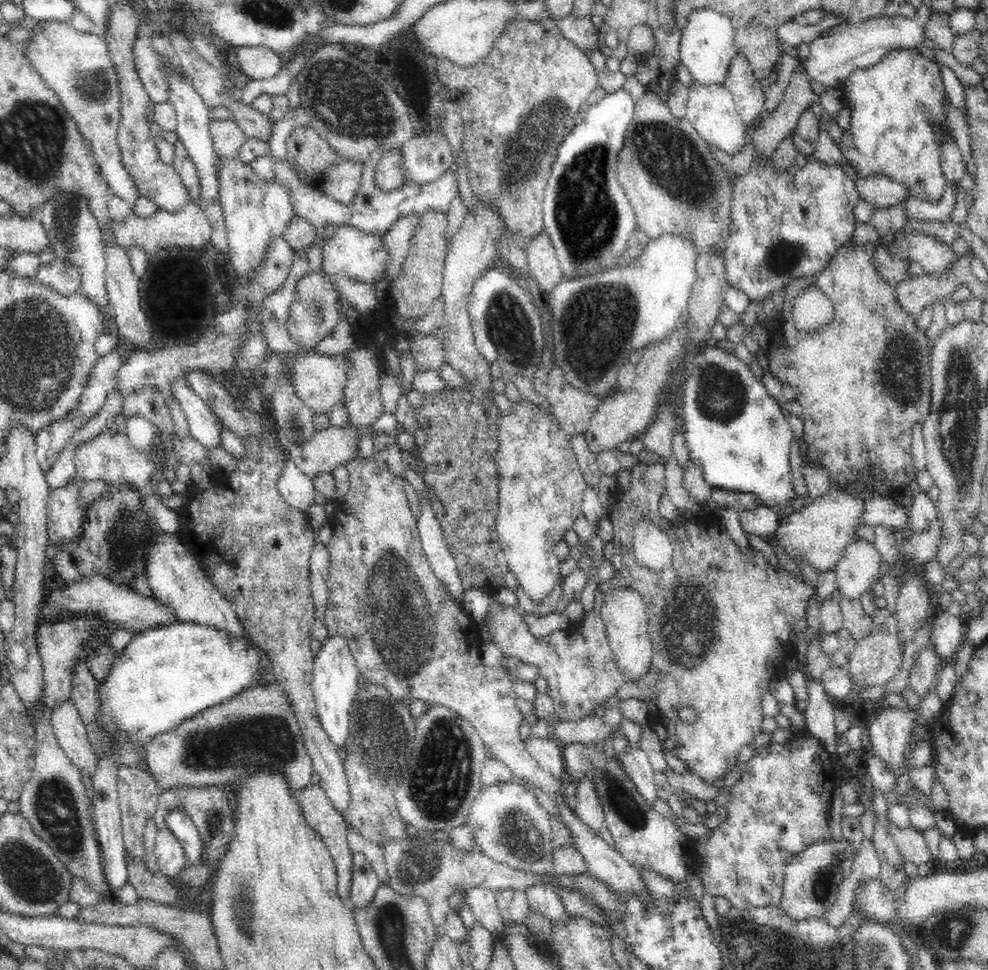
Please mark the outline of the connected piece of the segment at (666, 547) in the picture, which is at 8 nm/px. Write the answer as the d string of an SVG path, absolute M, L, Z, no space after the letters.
M650 520L636 522L633 530L635 561L648 570L662 572L672 566L674 546L663 527Z

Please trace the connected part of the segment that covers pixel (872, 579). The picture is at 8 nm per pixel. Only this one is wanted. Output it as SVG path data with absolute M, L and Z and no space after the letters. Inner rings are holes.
M860 538L856 542L852 541L842 554L838 566L834 568L836 584L838 589L844 593L844 597L859 600L864 592L870 591L872 584L876 584L880 580L880 576L883 576L882 570L880 570L883 559L882 552L876 543L872 544L872 542L866 542L866 540Z

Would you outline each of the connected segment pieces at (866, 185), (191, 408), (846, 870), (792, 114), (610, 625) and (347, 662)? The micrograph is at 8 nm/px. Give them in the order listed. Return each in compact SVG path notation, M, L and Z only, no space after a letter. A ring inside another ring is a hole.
M884 174L858 176L856 189L859 190L861 199L874 205L875 209L906 202L910 195L906 184Z
M176 376L170 382L168 395L184 413L192 439L207 450L222 447L221 434L225 428L211 412L210 406L191 388L188 376Z
M832 839L830 843L816 844L797 855L785 869L779 908L794 922L824 917L837 900L839 885L851 874L855 858L850 844L844 839L840 842Z
M798 60L778 108L766 116L752 136L750 143L756 146L755 159L773 154L780 141L795 130L800 115L812 104L820 104L820 95L812 90L813 81L808 75L806 60Z
M632 588L609 590L603 597L600 616L603 626L606 627L606 639L613 652L613 663L626 682L636 683L648 672L648 667L653 660L652 646L648 636L647 608L641 594Z
M337 633L328 635L313 660L311 685L322 727L330 735L330 741L338 748L344 746L349 733L350 709L360 685L360 676L346 637Z

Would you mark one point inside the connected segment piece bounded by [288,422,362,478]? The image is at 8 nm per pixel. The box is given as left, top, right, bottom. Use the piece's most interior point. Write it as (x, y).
(333, 445)

